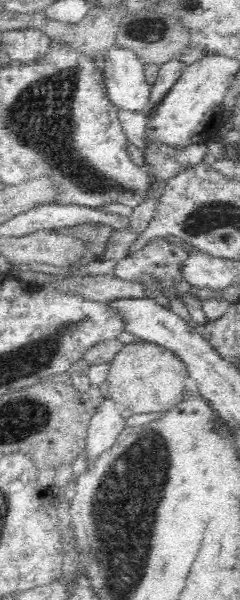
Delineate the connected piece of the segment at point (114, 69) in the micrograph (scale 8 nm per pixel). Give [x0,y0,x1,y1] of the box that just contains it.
[104,43,152,112]

